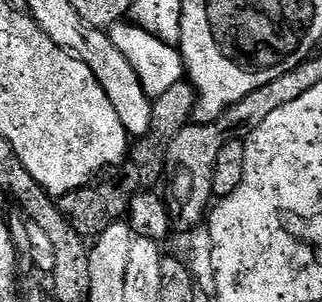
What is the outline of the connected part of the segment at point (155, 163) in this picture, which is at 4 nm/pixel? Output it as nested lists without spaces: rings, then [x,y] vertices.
[[[187,79],[174,82],[174,86],[170,86],[170,90],[166,90],[166,94],[152,100],[150,138],[141,139],[131,145],[130,155],[126,160],[127,166],[121,167],[119,171],[112,174],[117,174],[117,176],[109,175],[104,178],[109,178],[109,180],[101,179],[87,188],[79,188],[59,197],[58,203],[62,214],[68,219],[70,226],[74,226],[74,230],[78,230],[80,236],[95,238],[102,234],[102,230],[106,230],[106,226],[121,223],[127,217],[128,204],[134,198],[134,194],[147,192],[157,187],[156,183],[159,182],[160,175],[164,172],[163,164],[166,164],[166,160],[161,153],[161,157],[156,153],[156,144],[167,145],[169,140],[173,140],[182,129],[187,128],[193,119],[195,110],[196,89]]]

